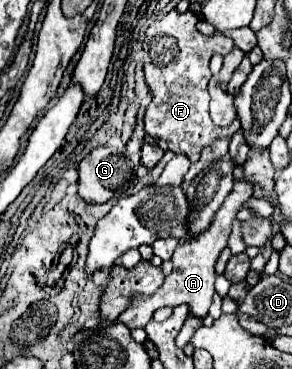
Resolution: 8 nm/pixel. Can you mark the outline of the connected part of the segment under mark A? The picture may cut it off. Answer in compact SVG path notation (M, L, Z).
M238 179L234 183L234 189L230 191L230 195L226 197L222 207L214 215L214 221L210 223L210 229L206 229L206 233L198 233L198 237L192 237L190 241L182 241L176 247L174 257L172 257L174 271L170 275L166 275L162 287L154 295L134 301L126 311L122 311L122 315L118 315L116 323L124 323L130 329L144 327L152 319L152 313L156 309L160 309L160 307L178 307L178 305L188 305L188 313L198 317L198 319L206 317L208 307L212 303L212 295L214 295L214 279L216 279L214 265L216 265L216 259L218 259L220 251L226 247L228 235L232 231L232 221L236 219L238 211L244 207L244 203L252 197L252 193L254 193L254 185L248 183L246 179Z

